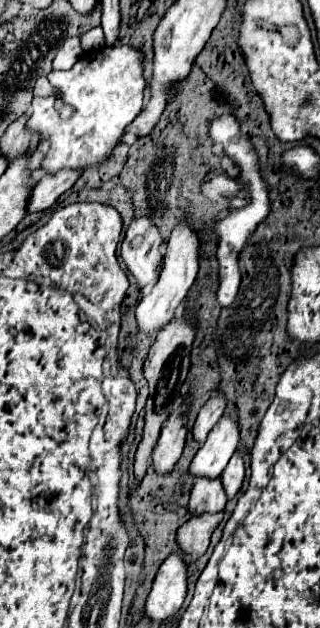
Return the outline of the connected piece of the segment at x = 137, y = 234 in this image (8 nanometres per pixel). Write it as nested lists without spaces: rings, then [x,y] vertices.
[[[147,217],[133,221],[123,237],[121,259],[139,289],[151,289],[159,279],[159,271],[163,265],[159,245],[161,233]]]

